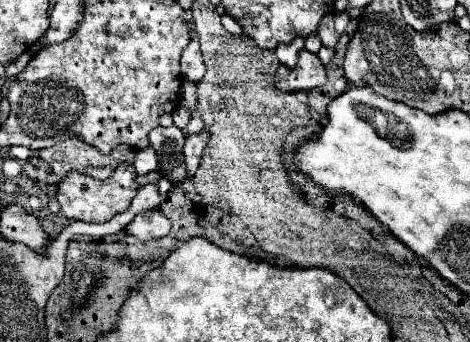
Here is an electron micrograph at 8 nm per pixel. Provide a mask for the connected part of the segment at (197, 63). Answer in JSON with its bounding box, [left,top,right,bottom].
[181,33,205,81]

